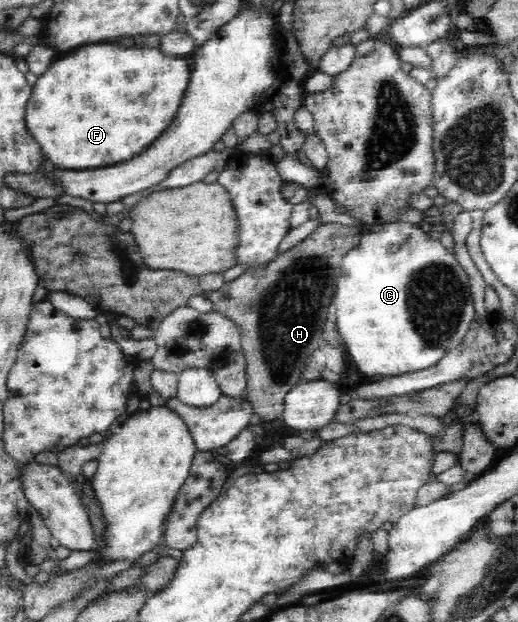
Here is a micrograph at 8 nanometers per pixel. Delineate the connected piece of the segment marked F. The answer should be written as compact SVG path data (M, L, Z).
M101 42L101 44L87 44L77 47L77 50L71 50L69 54L65 54L63 58L56 58L49 68L39 76L32 88L30 99L27 101L27 129L34 134L35 141L43 146L43 154L49 162L50 168L70 169L77 171L85 171L102 167L109 167L123 160L131 160L137 154L141 154L143 150L151 147L163 132L167 131L167 127L171 126L179 108L181 101L186 94L187 85L190 83L191 64L187 58L175 56L159 50L158 43L149 42L149 46L145 48L125 48L113 42Z

